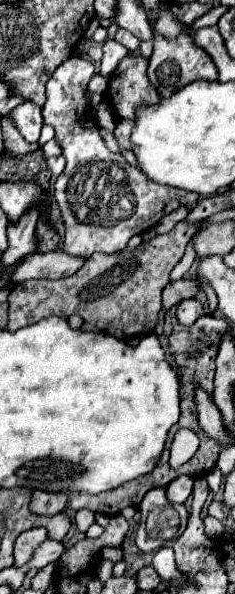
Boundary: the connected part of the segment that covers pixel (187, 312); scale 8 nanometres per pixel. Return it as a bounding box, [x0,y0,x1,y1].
[177,299,205,325]

